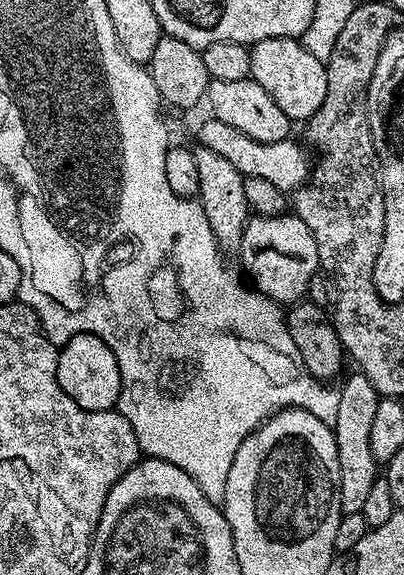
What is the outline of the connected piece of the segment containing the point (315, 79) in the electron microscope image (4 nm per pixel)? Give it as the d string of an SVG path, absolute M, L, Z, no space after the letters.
M270 38L254 43L251 52L251 78L281 107L292 123L303 124L321 108L327 91L327 68L324 59L313 56L299 38Z

